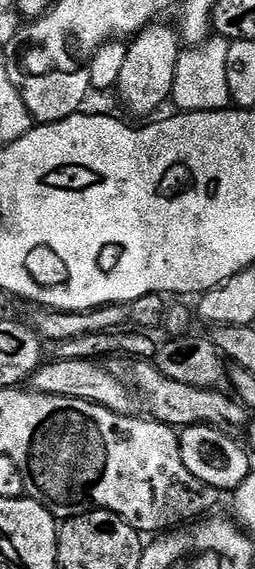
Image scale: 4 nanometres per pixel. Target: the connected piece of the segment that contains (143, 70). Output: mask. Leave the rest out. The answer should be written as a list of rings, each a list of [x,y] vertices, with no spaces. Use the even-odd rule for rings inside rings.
[[[153,21],[134,36],[127,48],[126,62],[122,64],[122,73],[115,90],[120,91],[120,103],[133,115],[131,118],[144,121],[155,116],[155,111],[172,98],[174,73],[182,50],[182,40],[175,26],[167,27],[164,21]]]

